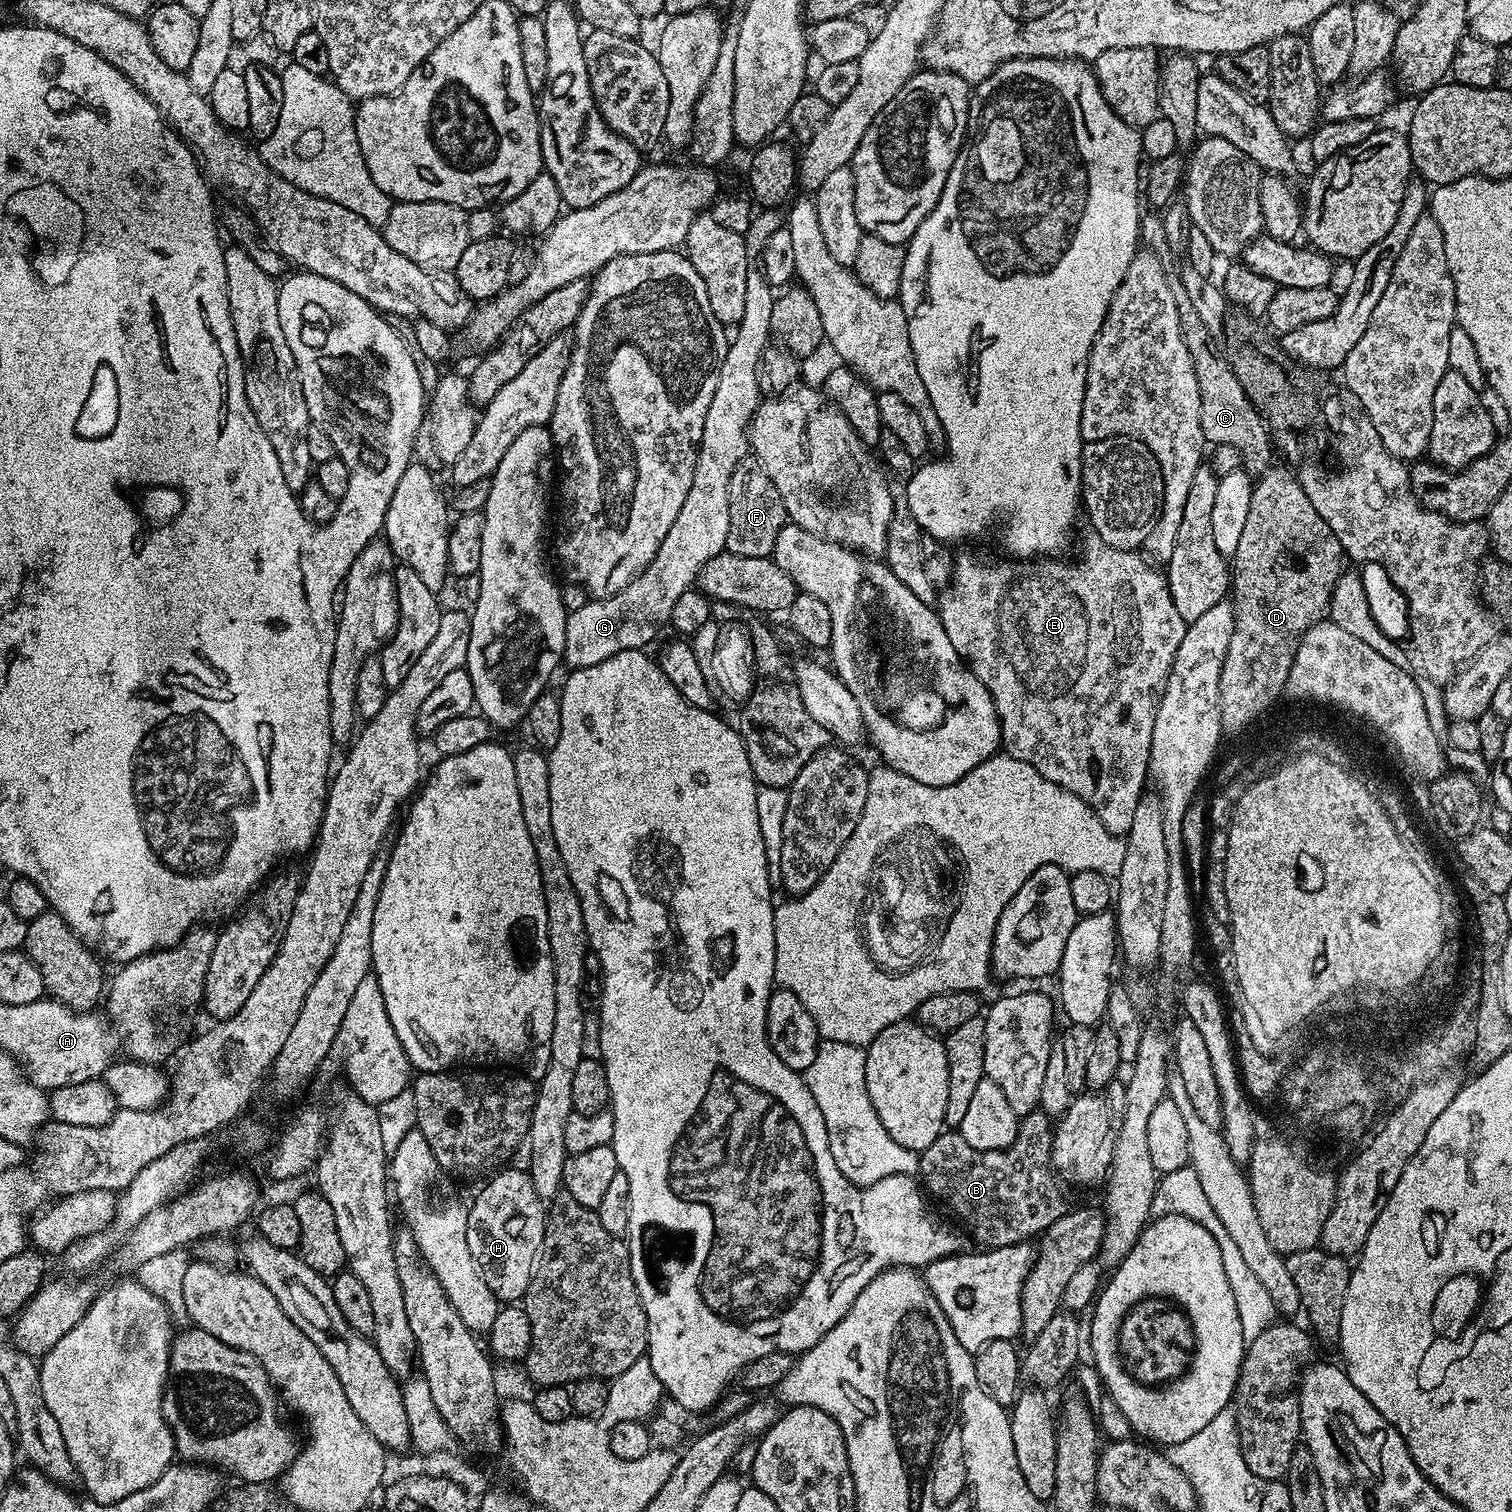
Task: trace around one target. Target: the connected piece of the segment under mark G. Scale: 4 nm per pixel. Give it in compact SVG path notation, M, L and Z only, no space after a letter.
M749 267L746 314L742 314L739 324L735 325L733 332L736 333L731 333L726 358L722 358L722 370L718 370L718 386L714 389L710 410L706 410L694 482L690 482L686 502L682 502L674 526L670 526L666 538L662 538L652 561L622 591L605 600L589 599L582 610L569 612L563 658L569 669L598 666L598 662L606 662L606 658L619 652L647 649L660 627L671 621L674 602L697 583L702 566L725 551L724 543L730 530L728 477L750 452L748 426L762 399L760 362L772 336L770 314L775 301L773 285L765 278L763 267Z

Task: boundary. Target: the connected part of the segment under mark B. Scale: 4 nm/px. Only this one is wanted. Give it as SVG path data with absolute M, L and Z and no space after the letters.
M1041 1110L1030 1112L1021 1119L1018 1134L1010 1146L985 1152L974 1150L974 1146L970 1146L970 1142L966 1142L959 1131L945 1130L938 1138L934 1138L934 1142L930 1142L930 1146L926 1146L924 1152L919 1153L918 1176L927 1195L937 1196L961 1220L959 1223L966 1229L967 1235L980 1243L977 1245L990 1249L1031 1241L1070 1211L1070 1203L1064 1197L1065 1189L1050 1163L1052 1132L1048 1123L1050 1117L1047 1113Z

